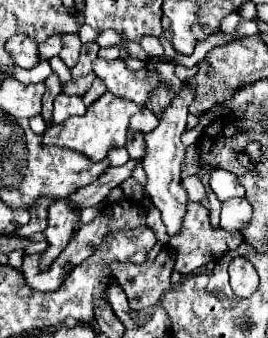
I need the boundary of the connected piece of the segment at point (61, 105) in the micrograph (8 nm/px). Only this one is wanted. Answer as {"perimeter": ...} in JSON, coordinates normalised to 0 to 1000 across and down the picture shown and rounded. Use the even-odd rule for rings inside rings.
{"perimeter":[[[220,281],[213,293],[205,293],[205,328],[198,328],[198,364],[228,364],[228,358],[243,358],[250,346],[265,346],[265,334],[257,334],[257,281]]]}

